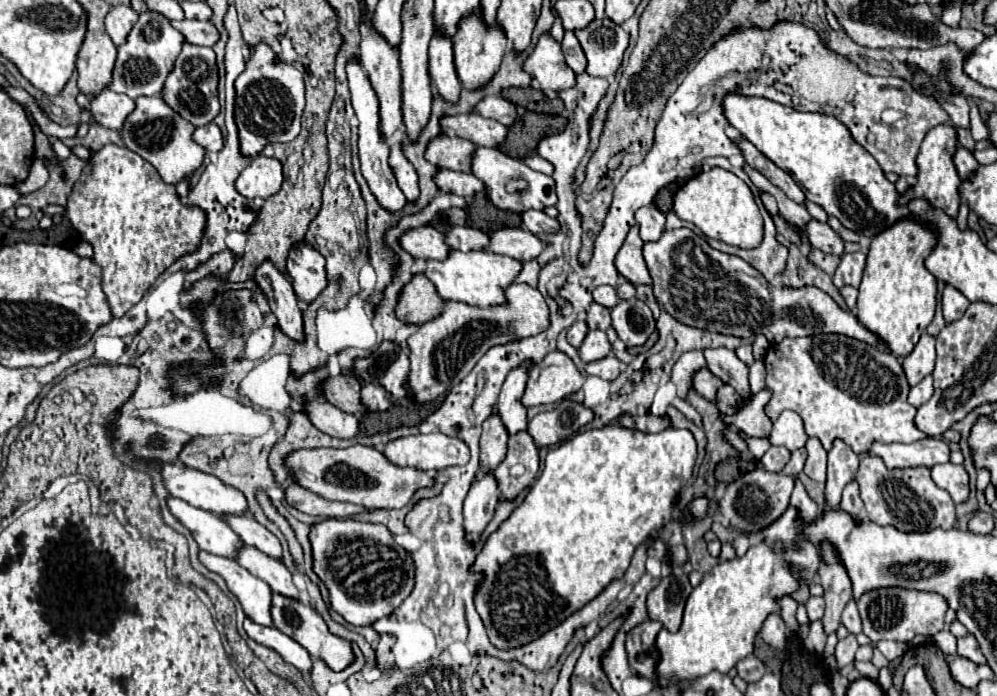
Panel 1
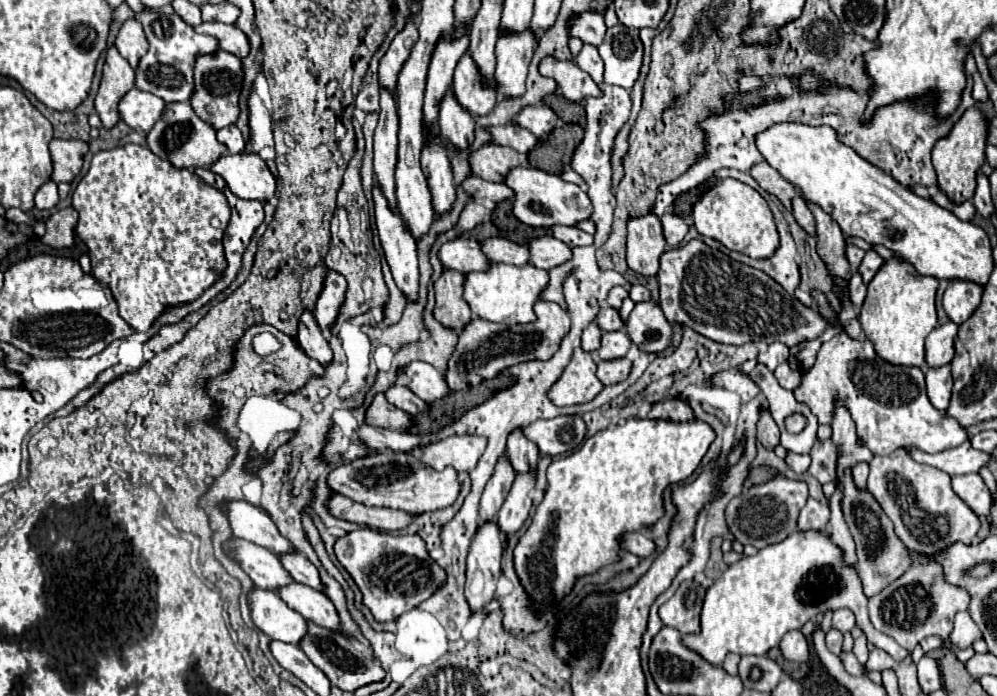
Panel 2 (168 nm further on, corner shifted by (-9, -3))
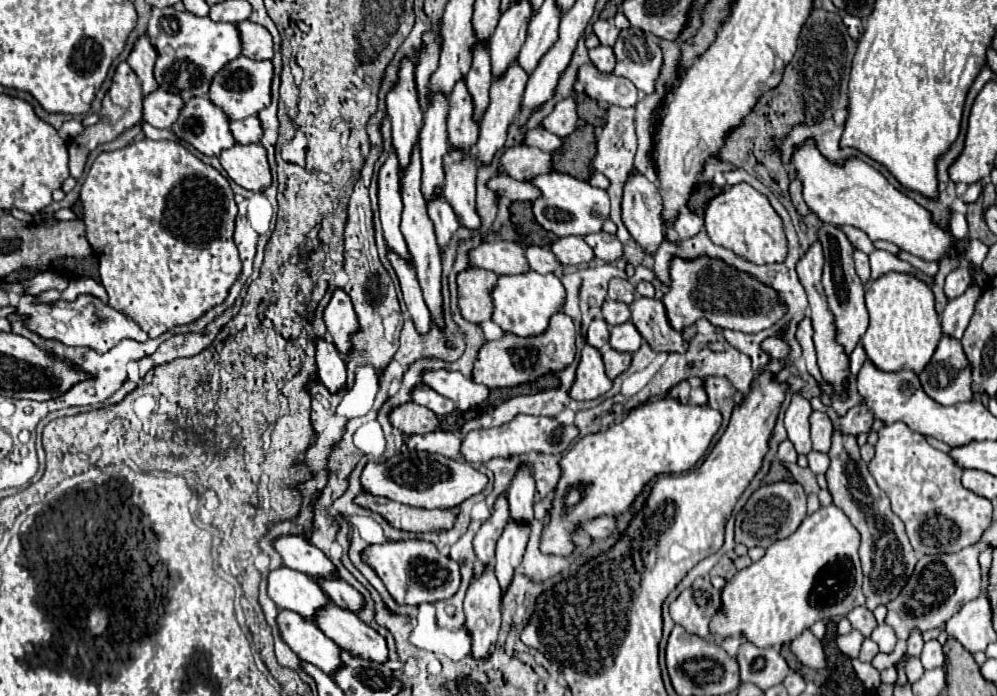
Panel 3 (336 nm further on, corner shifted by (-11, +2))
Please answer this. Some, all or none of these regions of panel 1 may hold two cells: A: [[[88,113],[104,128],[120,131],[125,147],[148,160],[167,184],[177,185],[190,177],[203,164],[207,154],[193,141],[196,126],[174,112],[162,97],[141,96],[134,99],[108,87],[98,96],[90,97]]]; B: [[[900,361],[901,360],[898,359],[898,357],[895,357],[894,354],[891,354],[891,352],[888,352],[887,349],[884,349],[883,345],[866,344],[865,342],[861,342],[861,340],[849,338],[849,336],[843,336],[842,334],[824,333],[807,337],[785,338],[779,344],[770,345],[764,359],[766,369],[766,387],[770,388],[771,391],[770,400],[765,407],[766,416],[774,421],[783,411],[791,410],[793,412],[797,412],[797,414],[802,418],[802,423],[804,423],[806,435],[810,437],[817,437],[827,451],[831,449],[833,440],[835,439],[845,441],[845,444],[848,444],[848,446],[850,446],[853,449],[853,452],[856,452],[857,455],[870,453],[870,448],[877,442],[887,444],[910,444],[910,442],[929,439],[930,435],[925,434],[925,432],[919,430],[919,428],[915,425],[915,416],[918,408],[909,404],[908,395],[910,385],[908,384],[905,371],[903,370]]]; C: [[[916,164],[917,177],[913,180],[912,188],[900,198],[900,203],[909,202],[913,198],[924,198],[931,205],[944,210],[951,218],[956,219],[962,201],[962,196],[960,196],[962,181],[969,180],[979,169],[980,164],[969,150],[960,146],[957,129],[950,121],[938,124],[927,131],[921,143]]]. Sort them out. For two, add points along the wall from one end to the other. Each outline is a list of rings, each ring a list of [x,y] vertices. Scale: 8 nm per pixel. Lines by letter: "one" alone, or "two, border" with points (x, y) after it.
A: two, border (135, 99), (135, 106), (125, 117), (120, 130)
B: one
C: two, border (959, 145), (952, 155), (952, 161), (961, 181)

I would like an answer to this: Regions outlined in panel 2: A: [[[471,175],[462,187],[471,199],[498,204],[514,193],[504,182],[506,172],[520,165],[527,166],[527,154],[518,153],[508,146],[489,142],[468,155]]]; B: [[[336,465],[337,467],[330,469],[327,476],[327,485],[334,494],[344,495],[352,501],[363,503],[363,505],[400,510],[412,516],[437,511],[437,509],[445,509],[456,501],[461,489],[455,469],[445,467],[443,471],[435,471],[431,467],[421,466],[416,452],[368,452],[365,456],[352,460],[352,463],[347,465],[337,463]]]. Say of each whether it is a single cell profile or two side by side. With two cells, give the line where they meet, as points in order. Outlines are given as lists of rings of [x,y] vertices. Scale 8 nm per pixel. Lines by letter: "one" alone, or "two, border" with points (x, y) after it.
A: two, border (471, 174), (480, 176), (485, 180), (503, 182)
B: one

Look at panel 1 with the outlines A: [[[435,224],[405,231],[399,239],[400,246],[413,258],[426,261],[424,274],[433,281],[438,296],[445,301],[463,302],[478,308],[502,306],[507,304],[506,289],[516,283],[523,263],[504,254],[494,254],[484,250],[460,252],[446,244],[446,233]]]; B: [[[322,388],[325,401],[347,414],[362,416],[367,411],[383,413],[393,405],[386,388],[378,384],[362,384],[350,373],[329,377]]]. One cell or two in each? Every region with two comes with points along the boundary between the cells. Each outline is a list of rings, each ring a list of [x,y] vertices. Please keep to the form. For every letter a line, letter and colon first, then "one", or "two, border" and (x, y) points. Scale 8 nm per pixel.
A: two, border (452, 250), (444, 259), (429, 259), (426, 261)
B: two, border (363, 384), (359, 390), (360, 400), (368, 410)

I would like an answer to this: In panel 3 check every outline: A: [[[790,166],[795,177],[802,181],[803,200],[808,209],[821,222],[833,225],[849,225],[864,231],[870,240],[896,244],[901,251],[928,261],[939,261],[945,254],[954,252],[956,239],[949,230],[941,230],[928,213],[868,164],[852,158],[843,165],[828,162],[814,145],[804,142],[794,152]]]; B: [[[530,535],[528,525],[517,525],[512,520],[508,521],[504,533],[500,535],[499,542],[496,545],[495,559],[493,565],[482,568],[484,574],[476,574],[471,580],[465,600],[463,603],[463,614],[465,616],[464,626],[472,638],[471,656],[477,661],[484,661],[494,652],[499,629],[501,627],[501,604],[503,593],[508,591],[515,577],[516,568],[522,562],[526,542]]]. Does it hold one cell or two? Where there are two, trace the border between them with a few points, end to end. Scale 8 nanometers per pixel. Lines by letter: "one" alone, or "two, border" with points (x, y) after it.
A: one
B: two, border (493, 565), (492, 574), (502, 593)

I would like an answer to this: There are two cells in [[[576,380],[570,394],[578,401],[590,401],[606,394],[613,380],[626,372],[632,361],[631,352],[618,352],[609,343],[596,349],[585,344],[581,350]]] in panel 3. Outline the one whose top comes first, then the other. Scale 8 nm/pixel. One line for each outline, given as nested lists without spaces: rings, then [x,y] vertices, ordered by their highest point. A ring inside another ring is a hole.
[[[609,343],[599,348],[602,355],[602,361],[605,367],[605,374],[610,380],[616,379],[622,372],[626,372],[632,361],[631,352],[618,352],[614,350]]]
[[[585,344],[581,351],[576,380],[573,382],[570,394],[578,401],[590,401],[606,394],[612,388],[613,380],[605,374],[599,349]]]

